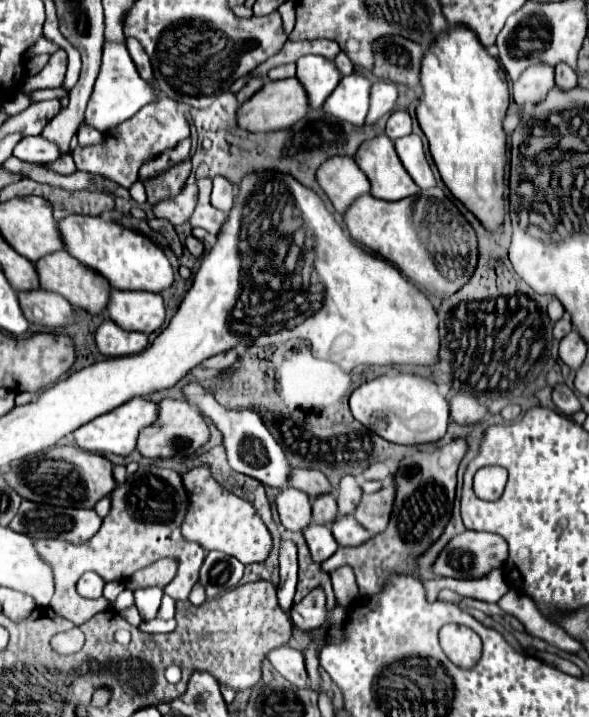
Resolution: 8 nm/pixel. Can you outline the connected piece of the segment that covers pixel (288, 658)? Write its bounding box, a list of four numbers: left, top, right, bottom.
[267,646,309,688]

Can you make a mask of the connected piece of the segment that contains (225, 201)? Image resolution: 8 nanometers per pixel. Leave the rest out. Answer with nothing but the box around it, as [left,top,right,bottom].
[211,176,233,212]

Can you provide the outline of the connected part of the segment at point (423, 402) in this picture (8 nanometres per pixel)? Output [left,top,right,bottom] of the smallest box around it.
[349,374,449,444]

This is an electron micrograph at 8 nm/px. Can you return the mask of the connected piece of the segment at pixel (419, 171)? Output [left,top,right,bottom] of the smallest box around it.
[393,134,435,190]

